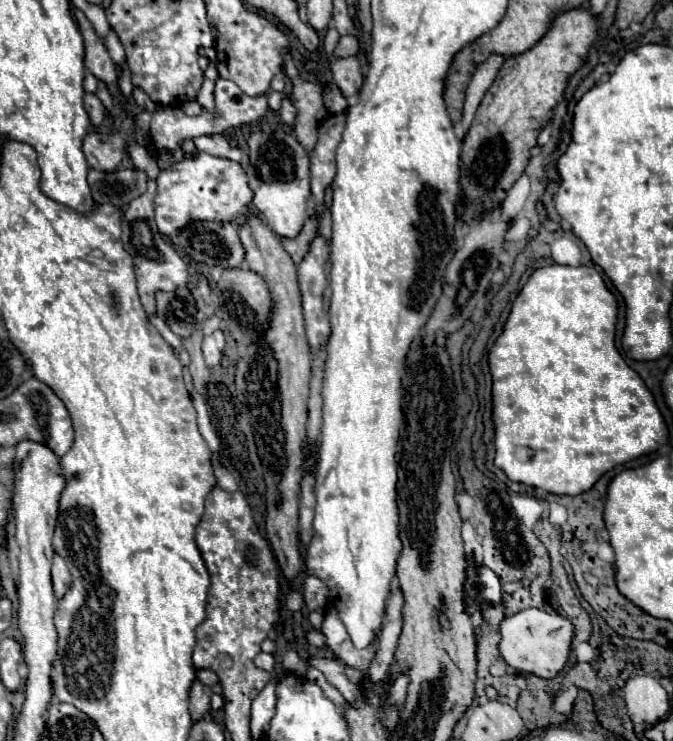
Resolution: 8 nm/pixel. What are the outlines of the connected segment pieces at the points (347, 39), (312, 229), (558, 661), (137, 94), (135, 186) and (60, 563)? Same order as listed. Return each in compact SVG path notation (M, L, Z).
M344 35L344 37L340 37L334 55L336 55L336 57L348 57L348 55L356 55L358 49L360 49L358 39L352 37L352 35Z
M310 217L302 229L302 233L296 237L296 239L280 239L282 247L286 249L286 253L292 257L292 261L298 265L304 255L308 253L308 243L314 239L318 231L318 219L316 217Z
M524 609L514 615L504 617L500 621L498 633L500 633L498 651L500 651L502 659L510 667L514 667L522 673L542 677L542 679L554 679L562 671L562 667L568 661L570 643L574 637L572 623L568 619L564 619L560 615L550 615L540 609Z
M134 87L134 91L132 91L132 101L134 101L140 109L144 109L144 111L154 111L154 103L148 99L148 95L146 95L140 87Z
M94 167L88 169L88 185L92 191L92 199L96 203L112 203L116 207L128 207L130 201L140 197L146 191L148 175L136 167L120 167L110 171L108 175L96 171Z
M54 555L54 563L52 563L52 585L54 585L56 599L60 599L66 593L66 589L70 587L70 583L72 583L72 577L70 577L70 571L66 567L66 561L60 555Z

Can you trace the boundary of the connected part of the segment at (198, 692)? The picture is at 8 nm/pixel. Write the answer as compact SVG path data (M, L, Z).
M194 679L190 689L190 715L194 721L202 719L204 713L210 709L210 695L212 695L212 687Z

